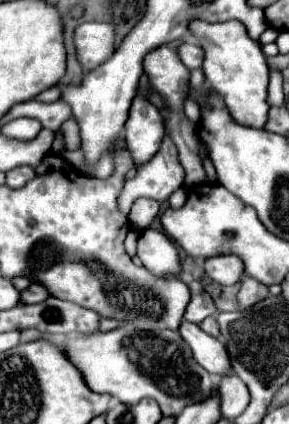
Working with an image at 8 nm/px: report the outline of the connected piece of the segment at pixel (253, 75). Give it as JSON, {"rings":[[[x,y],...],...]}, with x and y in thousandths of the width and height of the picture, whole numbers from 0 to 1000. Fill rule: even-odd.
{"rings":[[[675,45],[668,54],[654,54],[654,78],[661,87],[682,92],[682,106],[702,111],[709,120],[702,139],[709,200],[779,238],[779,252],[813,290],[903,304],[910,290],[924,285],[931,262],[924,248],[931,163],[896,101],[862,92],[848,59],[813,45],[779,54],[709,54],[696,45]]]}

